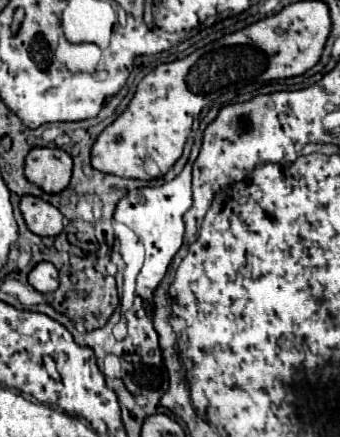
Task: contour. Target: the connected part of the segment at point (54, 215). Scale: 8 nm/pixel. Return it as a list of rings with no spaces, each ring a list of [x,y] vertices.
[[[25,195],[19,203],[27,227],[39,237],[57,237],[63,231],[63,215],[51,203]]]

